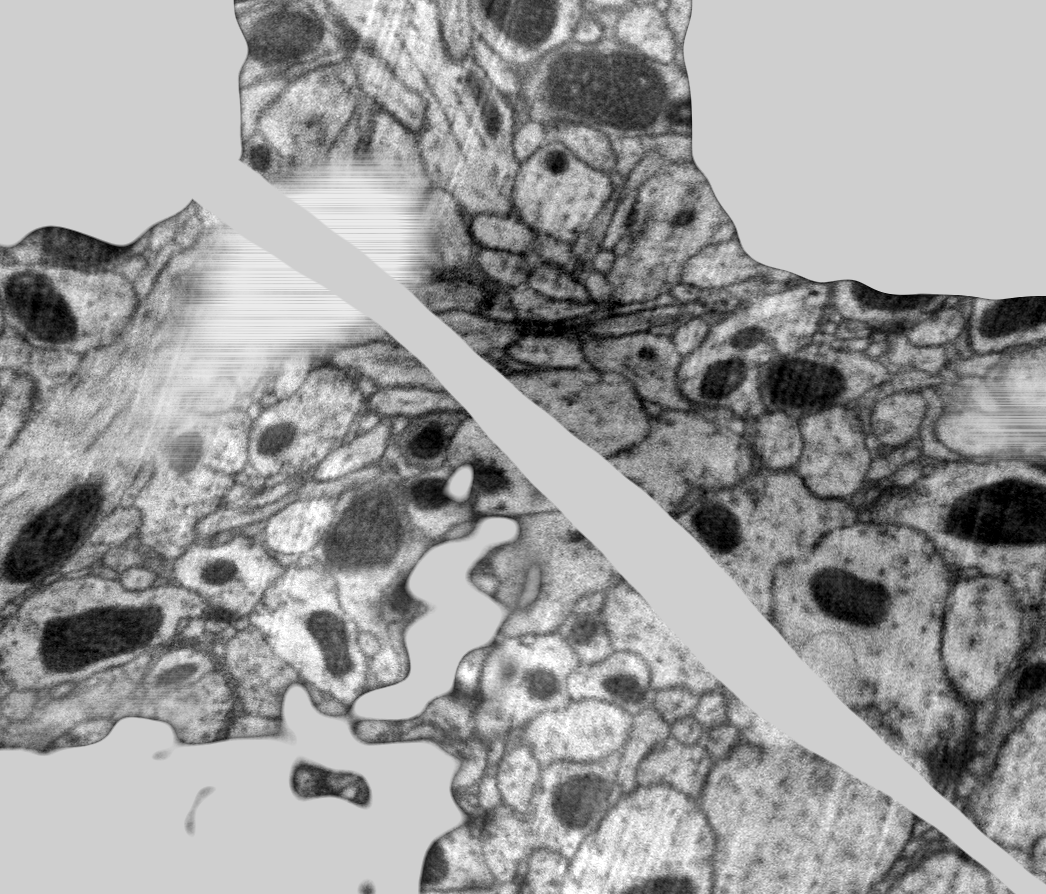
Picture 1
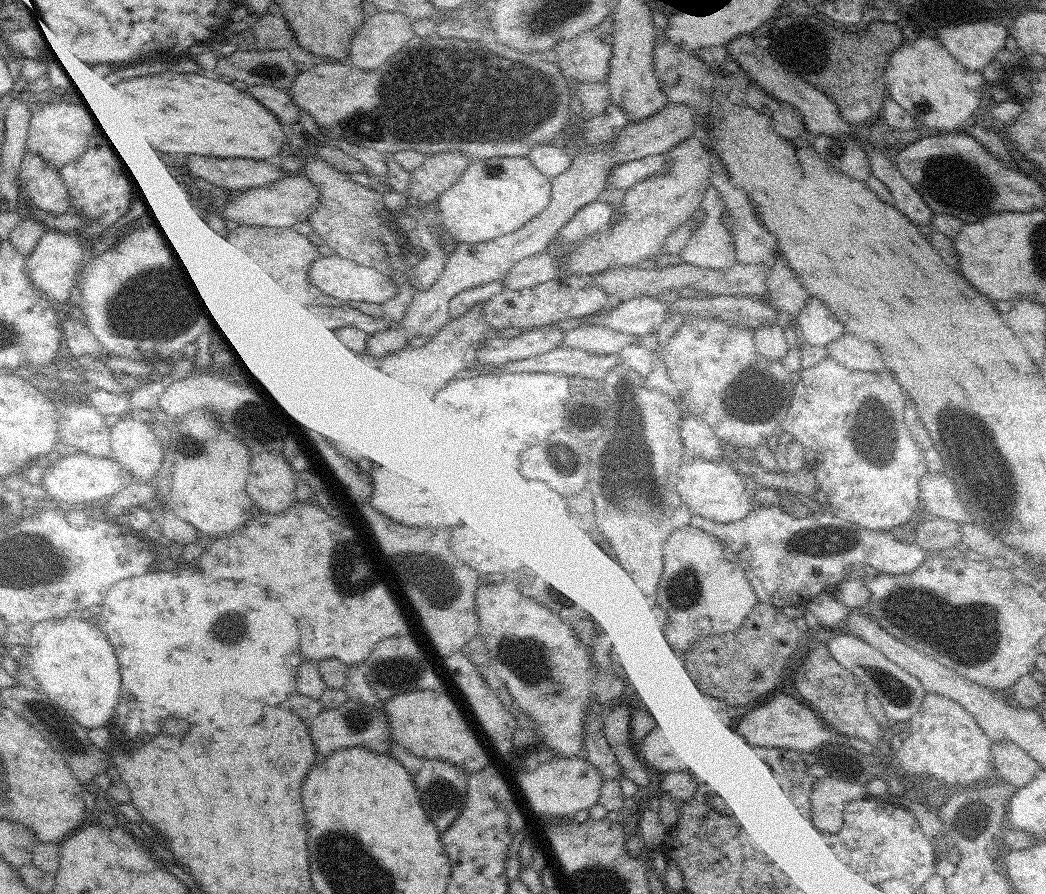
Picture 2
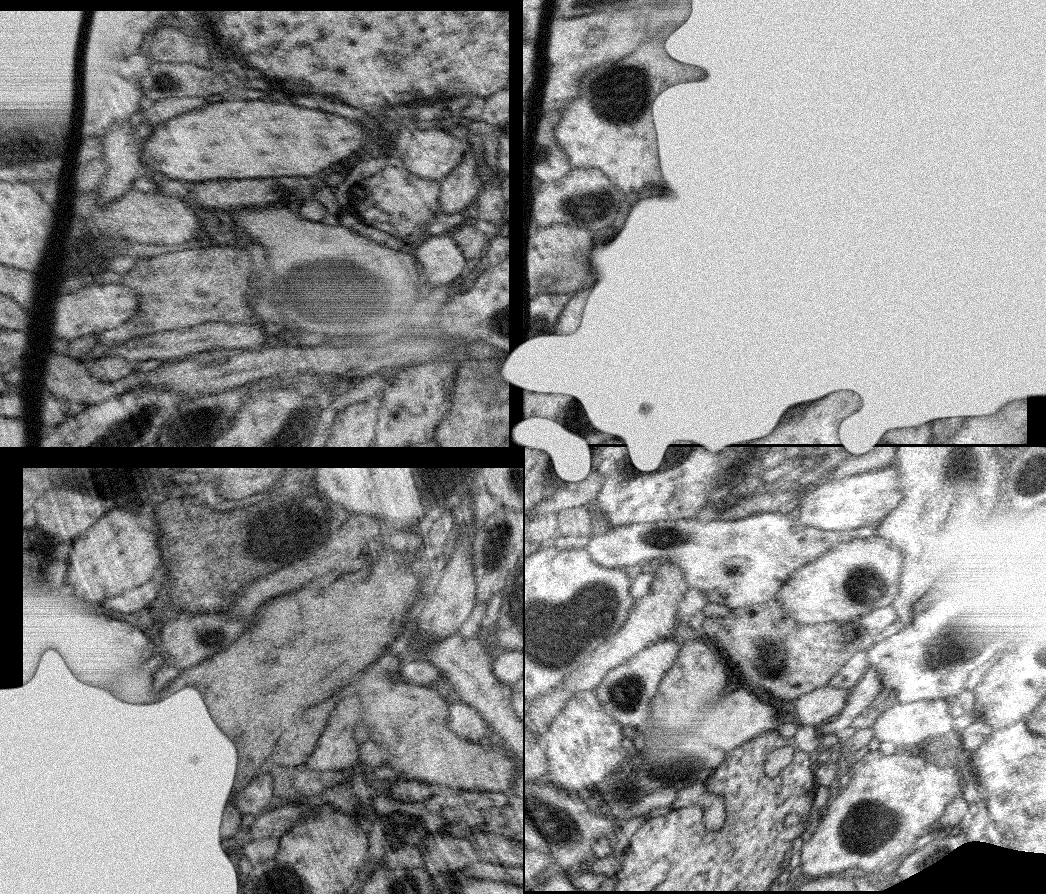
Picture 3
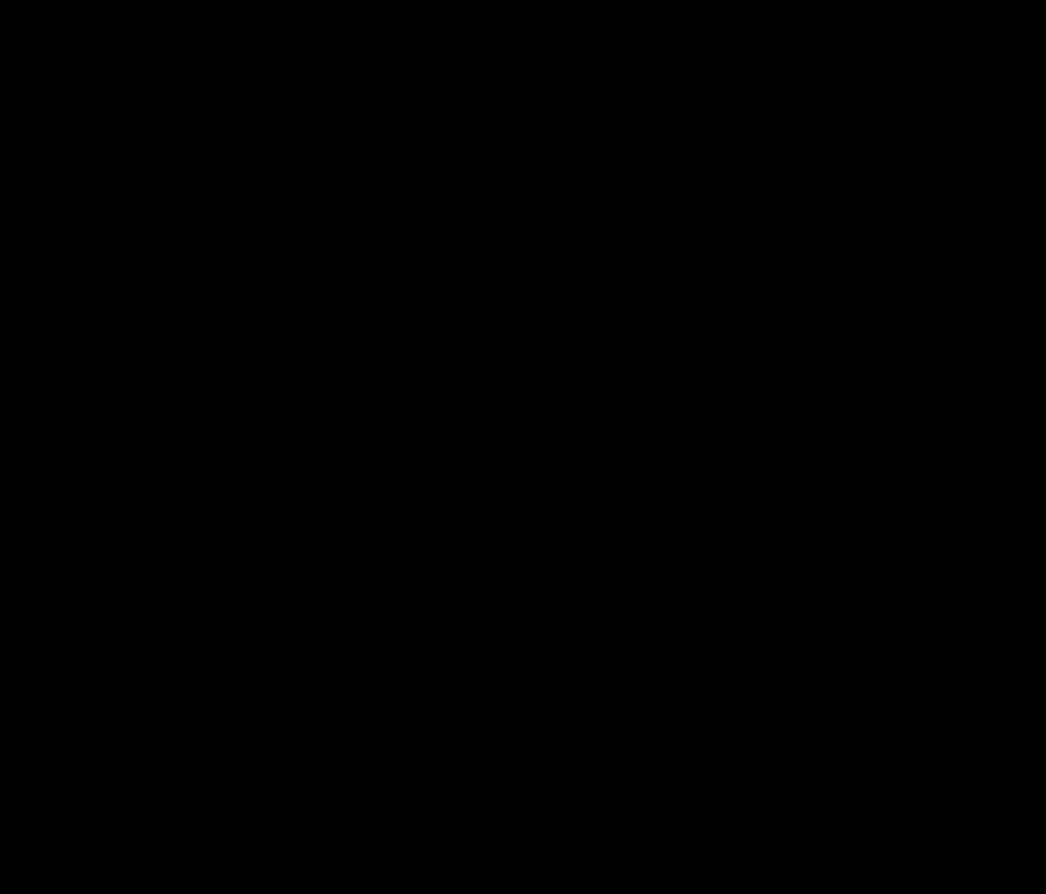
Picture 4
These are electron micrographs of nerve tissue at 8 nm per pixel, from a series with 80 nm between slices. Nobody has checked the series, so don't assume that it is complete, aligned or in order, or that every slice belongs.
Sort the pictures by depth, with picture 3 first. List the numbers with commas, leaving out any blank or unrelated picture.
3, 2, 1

